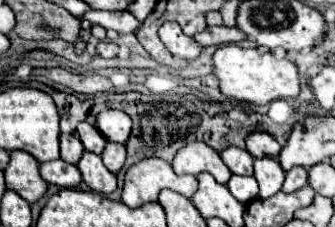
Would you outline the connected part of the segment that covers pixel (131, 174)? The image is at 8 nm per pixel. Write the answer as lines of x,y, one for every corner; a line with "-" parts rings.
159,157
141,159
125,173
123,203
141,207
143,203
157,201
159,191
165,187
191,197
197,191
197,179
193,175
175,175
171,165

